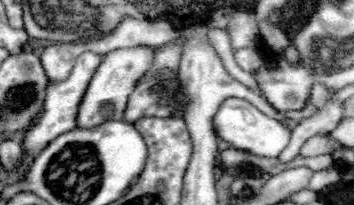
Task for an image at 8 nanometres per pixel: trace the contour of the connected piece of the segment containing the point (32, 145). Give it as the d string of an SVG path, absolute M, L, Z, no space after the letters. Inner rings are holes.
M84 52L78 56L76 60L76 66L72 68L72 74L62 80L62 82L50 82L48 88L46 88L46 100L44 100L44 108L42 108L42 116L38 118L36 124L32 124L26 134L24 134L24 142L22 142L22 148L24 148L24 158L20 160L16 172L20 176L26 176L26 172L30 170L30 164L34 162L34 158L38 156L38 152L42 152L42 148L46 148L46 144L50 144L56 136L60 136L62 132L68 132L76 126L76 116L78 116L78 106L82 102L82 96L88 88L88 82L92 78L92 74L96 72L98 64L102 62L102 56L100 54L94 54L94 52Z

